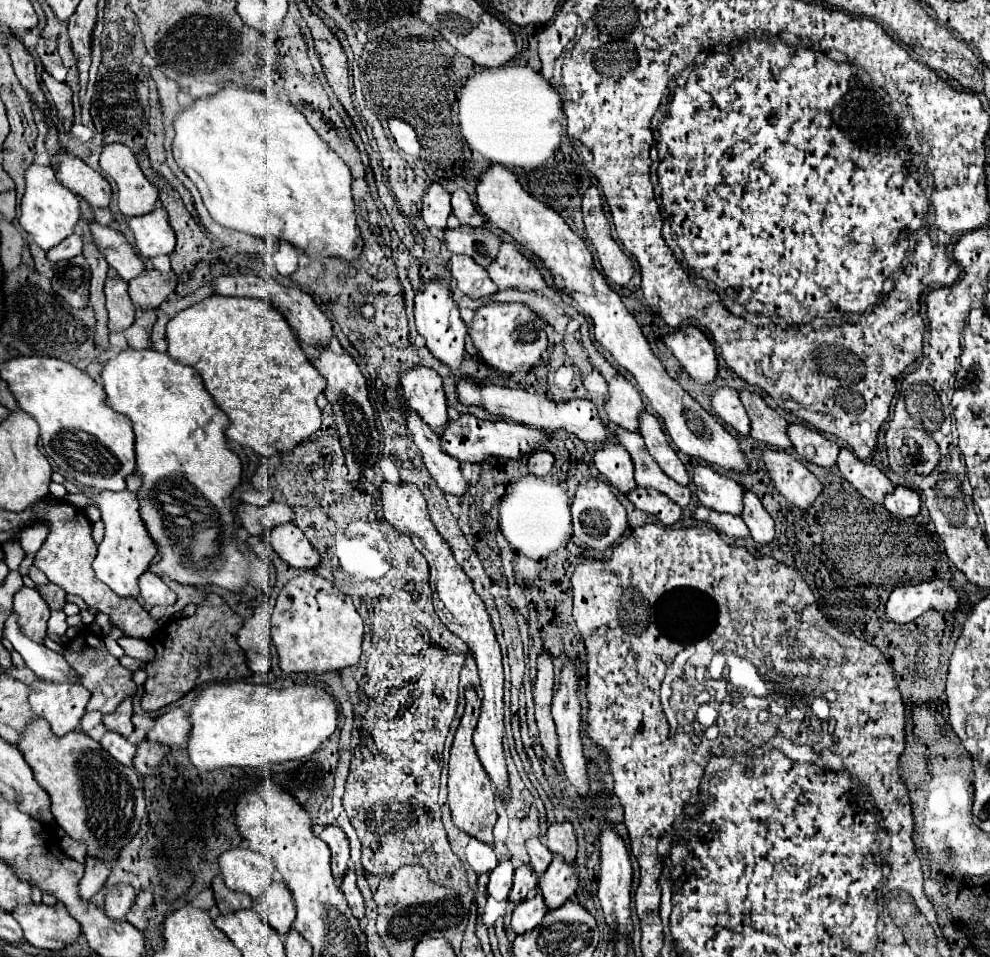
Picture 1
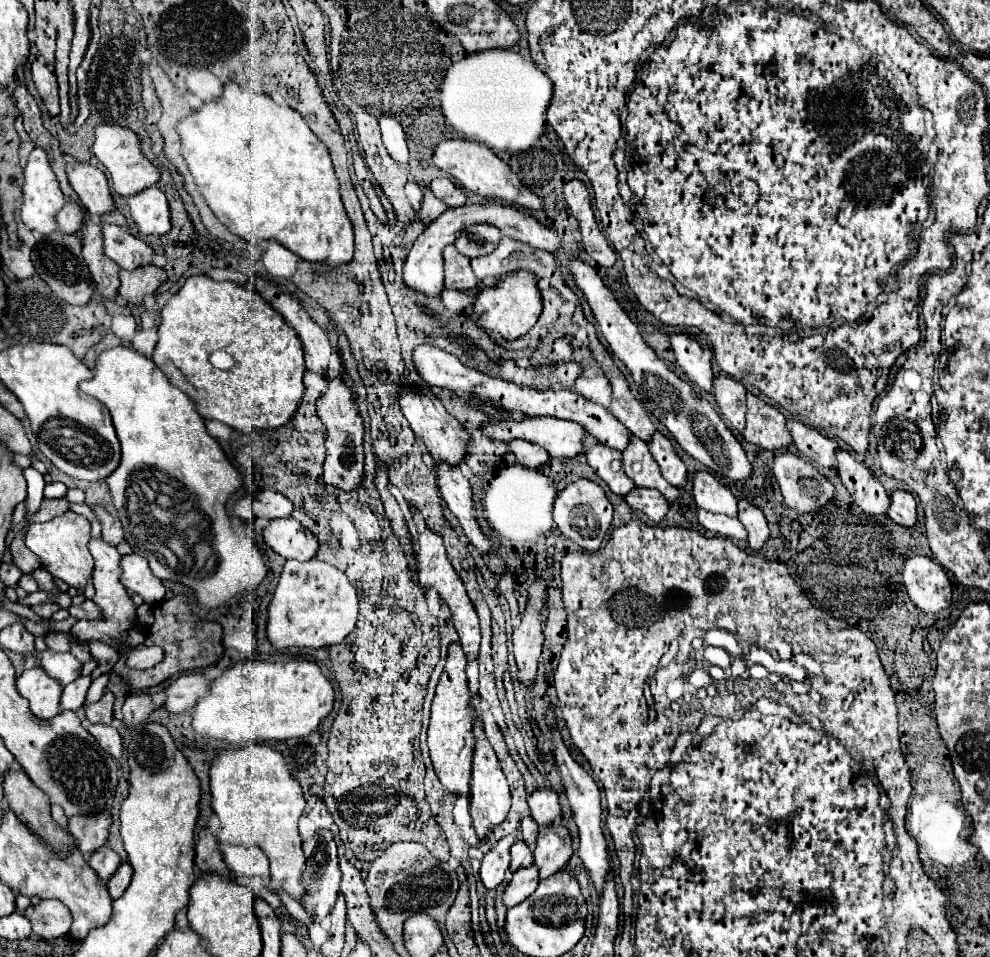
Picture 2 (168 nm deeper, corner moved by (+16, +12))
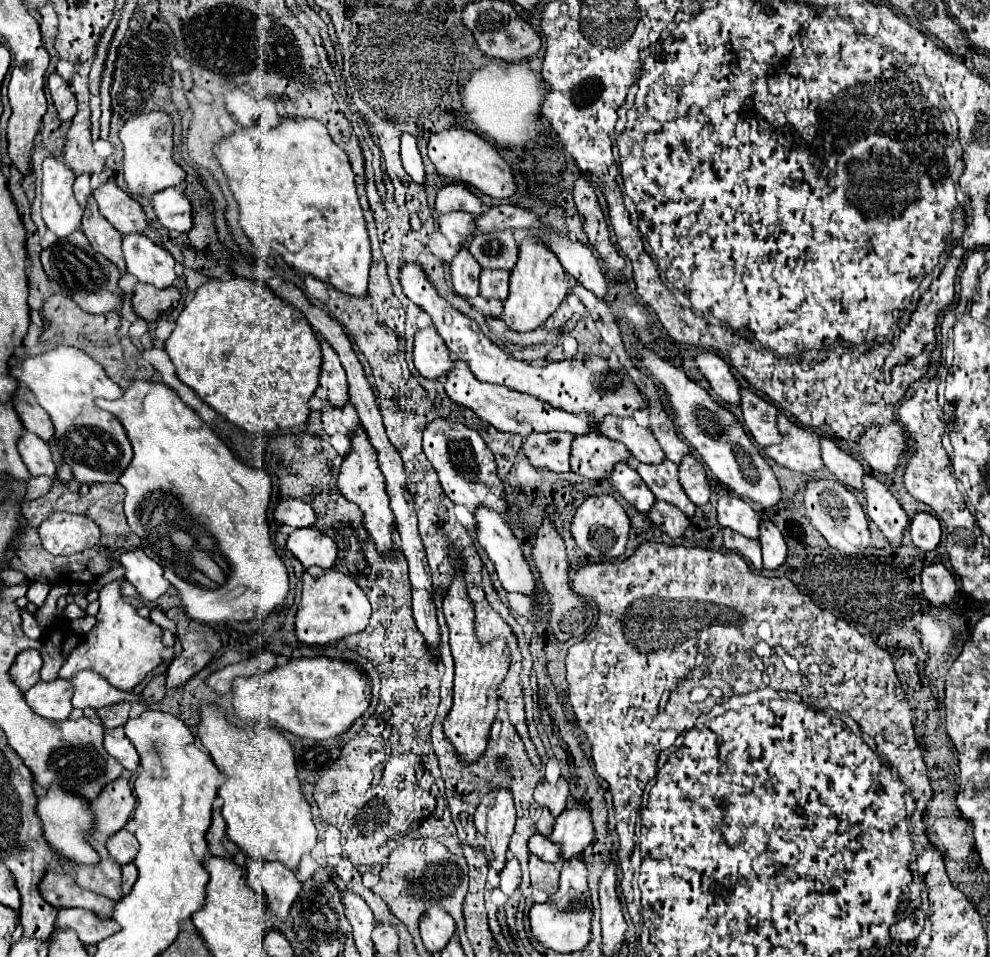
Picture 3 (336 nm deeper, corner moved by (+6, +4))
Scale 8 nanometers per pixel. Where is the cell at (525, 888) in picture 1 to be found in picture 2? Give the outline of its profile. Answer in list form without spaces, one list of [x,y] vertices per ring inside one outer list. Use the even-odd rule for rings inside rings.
[[[516,841],[512,847],[510,847],[510,871],[514,873],[516,869],[522,869],[522,867],[530,867],[532,865],[532,851],[524,845],[524,841]]]

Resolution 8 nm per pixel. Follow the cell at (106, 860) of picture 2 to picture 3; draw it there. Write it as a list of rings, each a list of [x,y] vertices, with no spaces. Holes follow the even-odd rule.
[[[122,827],[122,831],[110,835],[110,839],[106,841],[106,849],[120,865],[126,865],[136,859],[138,841],[126,827]]]

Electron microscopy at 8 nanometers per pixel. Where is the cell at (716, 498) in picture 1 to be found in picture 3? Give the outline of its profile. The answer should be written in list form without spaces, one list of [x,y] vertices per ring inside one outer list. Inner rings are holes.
[[[724,493],[718,501],[718,523],[748,539],[760,537],[760,515],[744,499]]]

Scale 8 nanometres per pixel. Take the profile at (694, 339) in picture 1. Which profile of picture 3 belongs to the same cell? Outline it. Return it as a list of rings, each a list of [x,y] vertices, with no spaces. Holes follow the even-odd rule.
[[[704,351],[696,357],[696,363],[710,381],[710,387],[716,391],[716,395],[730,405],[740,405],[740,383],[722,357],[718,357],[714,351]]]

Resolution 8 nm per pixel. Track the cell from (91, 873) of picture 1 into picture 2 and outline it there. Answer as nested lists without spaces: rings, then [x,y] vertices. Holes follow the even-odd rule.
[[[100,813],[100,817],[72,817],[68,819],[68,833],[74,837],[78,851],[90,857],[94,851],[104,847],[110,829],[110,815]]]

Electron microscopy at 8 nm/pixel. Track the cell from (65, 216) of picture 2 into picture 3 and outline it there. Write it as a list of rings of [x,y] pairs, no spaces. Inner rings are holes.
[[[88,173],[78,175],[76,181],[74,181],[74,195],[76,195],[76,201],[78,201],[80,205],[84,205],[84,203],[86,203],[86,197],[88,197],[90,193],[92,193],[92,189],[90,189],[90,175],[88,175]]]

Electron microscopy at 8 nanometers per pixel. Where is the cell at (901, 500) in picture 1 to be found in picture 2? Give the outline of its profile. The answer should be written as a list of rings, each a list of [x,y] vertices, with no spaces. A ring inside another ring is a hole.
[[[892,491],[890,493],[890,507],[886,515],[896,521],[898,525],[912,527],[916,523],[916,501],[908,491]]]

